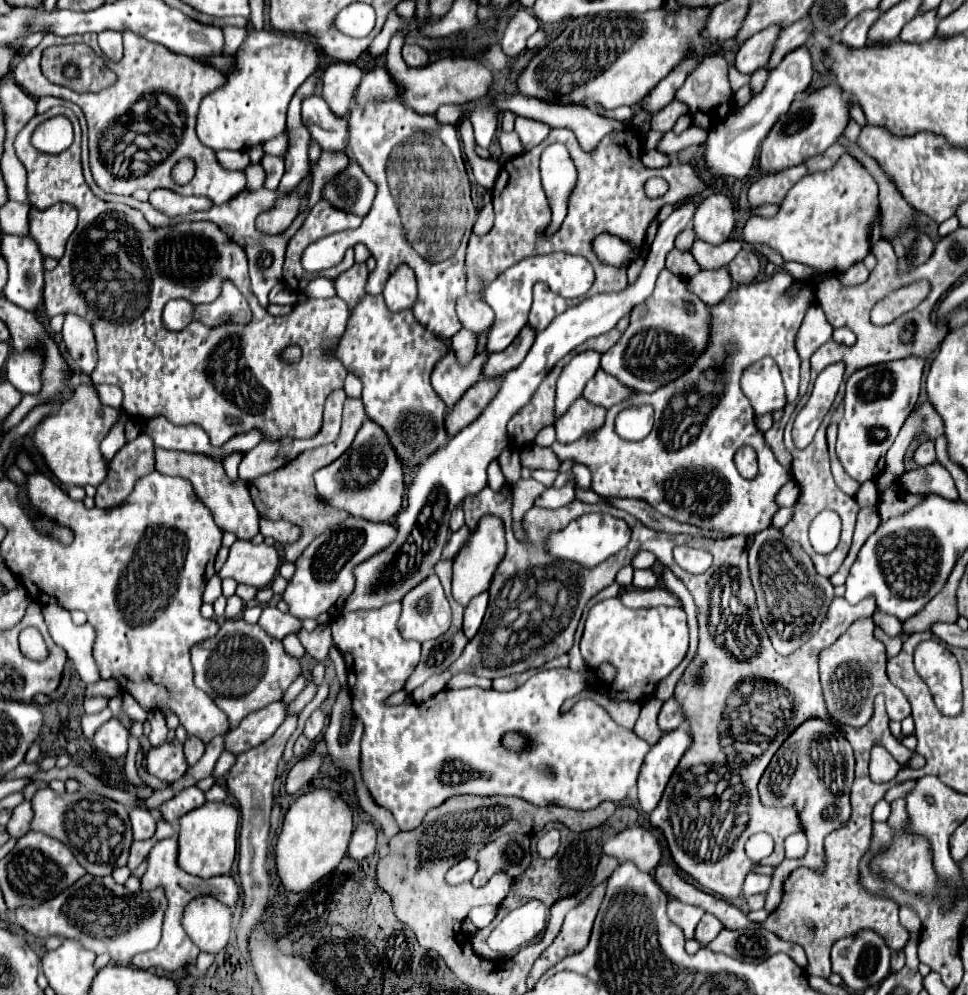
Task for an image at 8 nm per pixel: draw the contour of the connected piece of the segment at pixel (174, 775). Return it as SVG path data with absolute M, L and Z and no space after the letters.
M175 740L175 744L165 742L161 748L153 748L147 752L147 772L159 780L175 782L187 770L183 744Z

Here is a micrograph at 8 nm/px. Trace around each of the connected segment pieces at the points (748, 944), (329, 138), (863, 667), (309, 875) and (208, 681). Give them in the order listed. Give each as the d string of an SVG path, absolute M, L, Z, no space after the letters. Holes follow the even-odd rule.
M765 928L721 930L719 936L707 948L713 952L721 952L721 954L727 954L731 958L737 958L741 962L763 962L765 958L769 958L777 952L785 952L799 966L807 966L805 950L799 944L785 942Z
M313 94L301 104L303 124L309 128L311 138L325 150L345 150L347 142L347 118L337 118L327 102Z
M879 608L869 618L861 618L849 627L847 632L829 648L825 648L819 655L819 671L823 674L823 690L825 690L825 704L829 716L837 724L849 726L865 726L873 716L873 700L877 694L887 696L887 712L891 720L901 722L911 714L909 700L905 694L887 680L885 660L886 648L882 642L875 638L875 626L881 628L887 636L899 636L903 624L893 616L881 612ZM873 618L873 620L871 620Z
M311 790L299 796L287 810L275 842L275 868L279 882L289 892L305 892L331 874L347 852L353 832L353 810L335 792Z
M243 618L225 620L219 626L217 636L213 636L213 638L209 638L205 642L195 644L191 648L191 662L193 662L193 670L195 670L195 684L197 684L197 688L207 692L213 698L213 702L227 714L231 728L237 728L239 722L247 714L269 706L273 700L281 700L281 696L285 694L289 684L301 674L299 660L289 656L283 650L283 644L279 640L271 638L259 624L247 624Z

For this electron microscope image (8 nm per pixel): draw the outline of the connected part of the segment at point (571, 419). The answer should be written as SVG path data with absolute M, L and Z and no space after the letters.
M577 398L573 406L567 410L567 414L563 414L555 424L557 440L561 444L569 444L579 438L591 436L589 432L599 430L599 426L605 422L605 414L607 414L605 408L593 406L585 402L585 398Z

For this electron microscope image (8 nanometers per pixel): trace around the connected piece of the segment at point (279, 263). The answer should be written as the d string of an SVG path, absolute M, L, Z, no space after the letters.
M296 188L290 191L269 192L267 189L261 189L251 191L243 190L239 192L235 198L231 198L229 202L221 204L221 206L211 206L209 210L205 212L197 212L197 214L189 214L189 216L179 216L179 218L167 218L169 222L167 224L177 224L181 220L211 220L215 224L221 226L223 232L227 232L227 236L237 242L239 246L245 248L247 256L249 256L249 276L251 276L251 286L253 286L253 294L259 298L259 302L263 306L267 306L267 294L269 290L279 284L283 280L283 260L285 260L285 246L289 242L289 238L293 234L279 234L279 236L269 236L269 234L263 234L261 230L255 228L255 218L259 214L263 214L263 211L271 209L279 198L288 193L293 192Z

